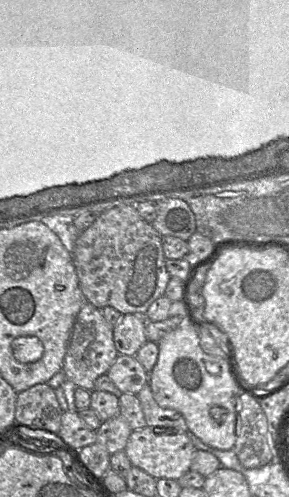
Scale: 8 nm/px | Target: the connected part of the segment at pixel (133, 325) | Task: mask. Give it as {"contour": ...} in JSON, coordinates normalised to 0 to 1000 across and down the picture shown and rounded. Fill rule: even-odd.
{"contour":[[[429,632],[391,660],[401,704],[412,712],[467,716],[502,692],[505,642],[498,634]]]}

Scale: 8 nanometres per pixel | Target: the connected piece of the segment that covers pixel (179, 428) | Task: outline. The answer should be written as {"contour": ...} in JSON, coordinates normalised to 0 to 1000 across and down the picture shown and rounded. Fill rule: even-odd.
{"contour":[[[509,771],[474,793],[512,859],[540,871],[619,873],[654,867],[626,831],[602,823],[554,819],[536,807],[519,775]]]}

